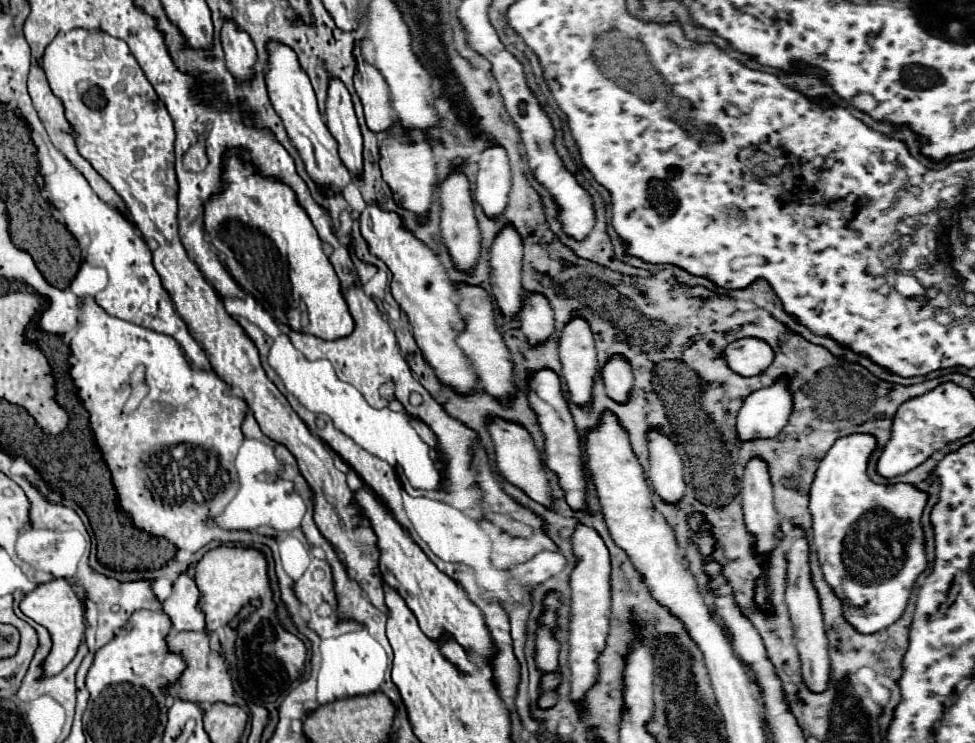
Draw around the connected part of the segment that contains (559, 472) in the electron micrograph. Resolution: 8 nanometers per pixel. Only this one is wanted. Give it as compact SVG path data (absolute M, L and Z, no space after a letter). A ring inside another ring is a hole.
M551 369L537 371L531 377L531 391L529 391L529 401L533 411L537 413L541 431L545 435L545 465L551 469L557 479L561 489L565 491L565 501L573 511L591 511L587 505L587 475L583 467L583 447L573 423L573 417L569 413L569 405L561 393L559 377Z

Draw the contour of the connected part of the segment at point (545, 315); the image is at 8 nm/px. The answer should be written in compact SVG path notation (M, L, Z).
M539 293L527 295L527 303L519 313L519 317L521 317L521 329L531 347L543 345L555 331L551 305Z

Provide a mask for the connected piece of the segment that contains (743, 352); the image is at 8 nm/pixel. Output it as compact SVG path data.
M739 339L729 343L723 349L723 357L729 369L741 377L761 375L773 361L773 351L767 343L759 343L759 339Z

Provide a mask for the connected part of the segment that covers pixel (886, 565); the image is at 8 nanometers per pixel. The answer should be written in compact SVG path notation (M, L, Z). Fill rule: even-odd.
M847 435L835 441L835 445L821 459L819 469L809 491L809 513L813 517L813 541L817 549L817 561L823 577L833 593L843 603L845 621L859 633L871 635L893 625L905 611L911 597L911 589L917 577L925 571L927 559L923 549L921 513L927 503L927 495L915 491L907 483L877 485L867 477L867 459L875 449L875 437L871 435Z

